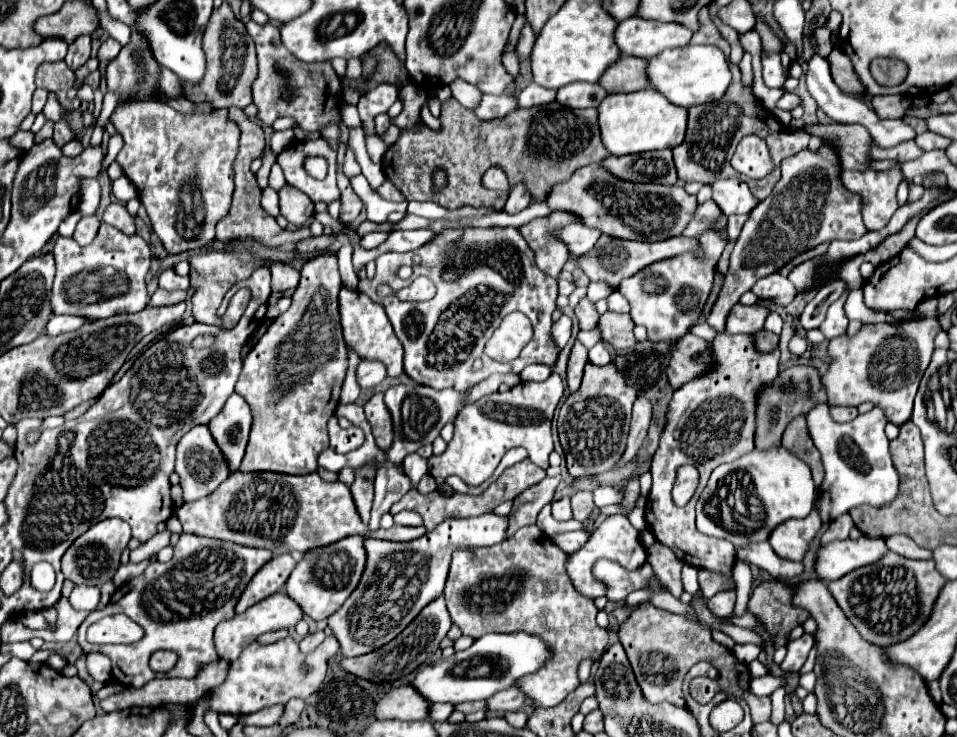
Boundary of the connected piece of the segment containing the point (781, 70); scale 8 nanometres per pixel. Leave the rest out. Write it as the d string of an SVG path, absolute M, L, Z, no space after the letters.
M776 54L766 56L766 58L762 60L762 66L764 66L764 70L762 70L762 74L764 74L764 84L766 84L768 88L782 88L784 82L788 80L788 70L782 66L780 56L776 56Z

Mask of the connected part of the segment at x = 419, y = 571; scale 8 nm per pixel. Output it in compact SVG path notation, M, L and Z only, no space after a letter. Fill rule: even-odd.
M482 514L478 518L444 520L430 534L424 534L412 542L388 542L388 540L366 540L368 564L358 588L350 594L344 606L328 618L340 650L344 656L362 656L394 640L428 604L442 594L446 574L450 568L450 556L460 548L494 546L506 538L508 516ZM384 560L388 560L388 572L384 574ZM398 578L406 578L406 586L394 586ZM380 586L386 594L380 594Z

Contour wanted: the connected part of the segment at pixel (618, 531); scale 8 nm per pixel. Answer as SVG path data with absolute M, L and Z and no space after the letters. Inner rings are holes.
M608 516L592 534L590 540L568 558L568 576L572 578L576 590L588 598L598 598L604 596L604 584L600 584L600 580L596 580L596 576L592 576L592 564L596 564L596 560L606 558L606 560L616 560L622 568L628 568L630 572L640 568L640 564L646 562L646 548L640 540L638 530L630 524L630 520L626 516Z

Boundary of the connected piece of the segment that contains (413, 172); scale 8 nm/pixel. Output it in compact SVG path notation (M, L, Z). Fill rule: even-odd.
M408 82L400 90L400 100L404 108L394 118L394 124L402 128L402 136L386 150L382 168L386 178L402 190L406 200L432 200L448 210L456 210L466 204L502 210L508 192L484 190L480 184L482 172L500 164L506 170L510 184L524 182L532 198L540 202L554 184L568 180L574 170L600 162L608 156L600 138L598 110L594 108L574 110L552 102L532 106L530 110L516 110L504 120L484 122L474 112L464 110L464 106L450 96L448 102L442 102L442 128L430 130L416 128L420 120L420 106L424 104L424 86ZM436 168L444 168L448 172L448 186L438 194L432 192L432 170Z

